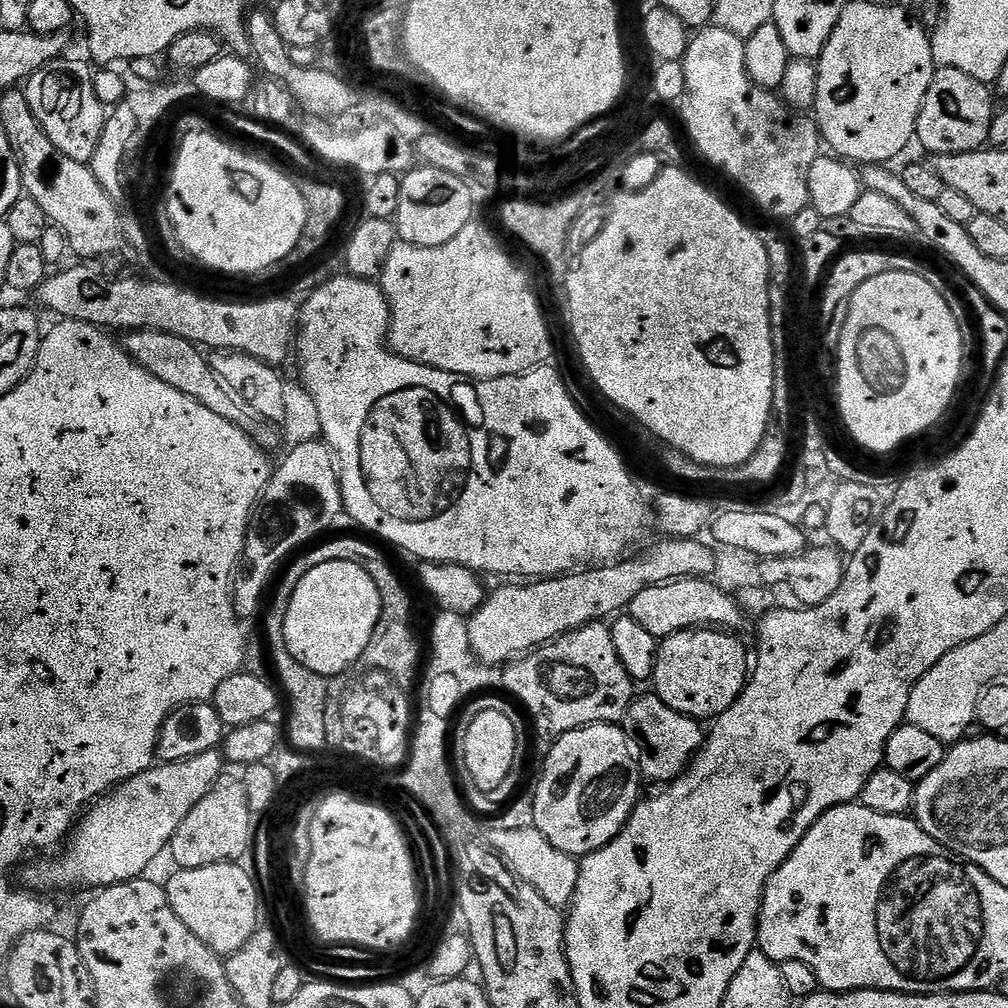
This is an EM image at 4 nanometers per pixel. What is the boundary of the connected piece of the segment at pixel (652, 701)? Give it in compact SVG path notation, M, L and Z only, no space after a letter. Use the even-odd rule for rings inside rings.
M655 694L637 695L624 715L622 727L638 753L643 779L653 780L656 786L678 779L706 739L701 721L693 720L686 714L678 714L678 710L670 710L670 706L666 706L666 702L662 702Z

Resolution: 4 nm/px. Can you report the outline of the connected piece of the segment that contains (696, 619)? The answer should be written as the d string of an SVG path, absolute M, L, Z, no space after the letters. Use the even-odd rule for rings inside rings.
M681 578L665 584L649 584L630 606L630 615L634 622L639 622L650 634L658 638L672 636L687 628L693 630L701 626L715 626L721 630L736 630L743 620L746 620L736 602L735 595L723 592L708 578Z

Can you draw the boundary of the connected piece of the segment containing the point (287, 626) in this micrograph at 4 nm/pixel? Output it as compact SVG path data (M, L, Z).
M341 560L322 562L322 566L314 566L314 570L298 582L290 598L284 623L286 646L302 666L314 670L314 674L331 678L358 662L381 615L378 586L374 586L374 578L370 578L362 566Z

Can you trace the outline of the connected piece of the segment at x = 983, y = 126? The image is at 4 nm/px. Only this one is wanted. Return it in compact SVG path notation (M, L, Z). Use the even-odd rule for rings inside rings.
M937 67L918 114L915 135L918 144L920 140L928 154L937 156L981 151L988 144L990 134L994 111L992 92L989 85L978 82L978 78L970 78L970 74L962 74L962 70Z

